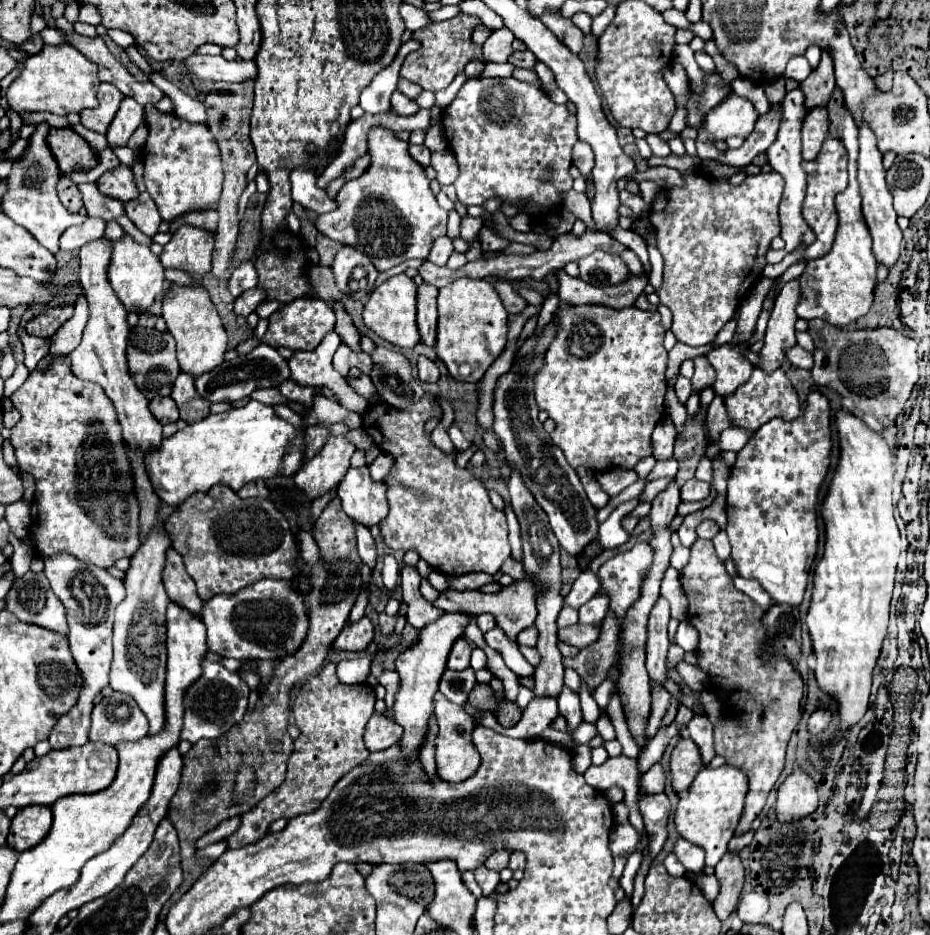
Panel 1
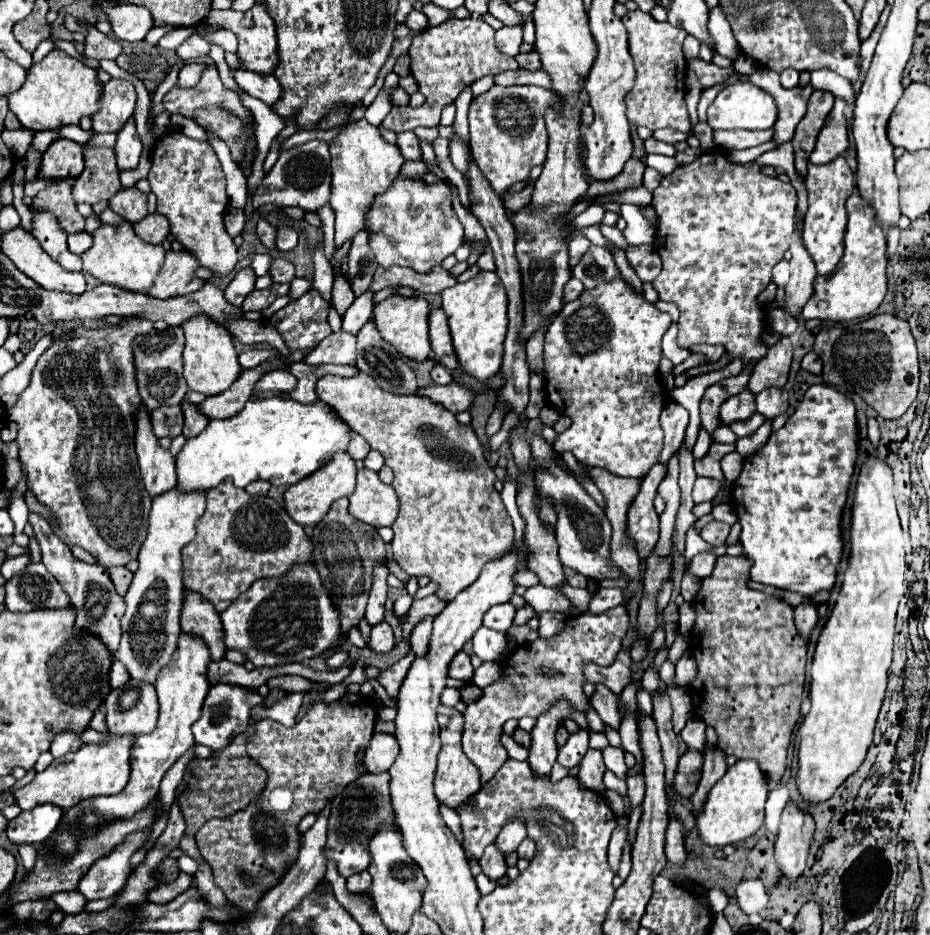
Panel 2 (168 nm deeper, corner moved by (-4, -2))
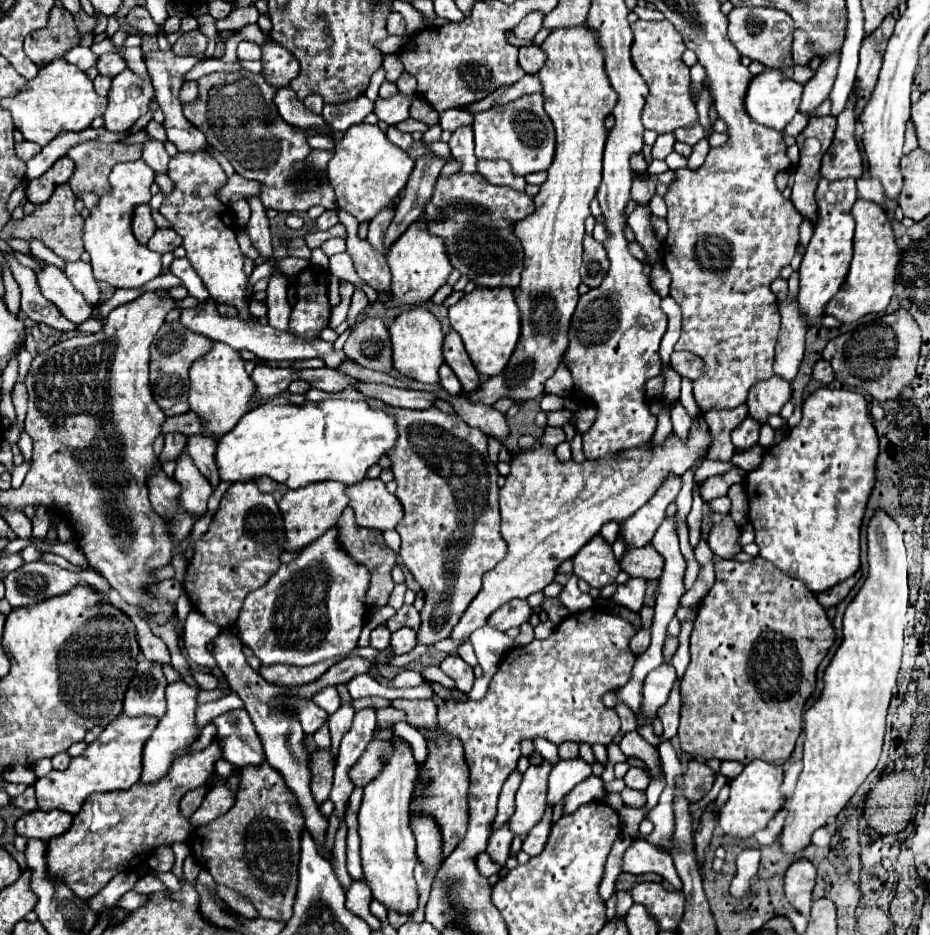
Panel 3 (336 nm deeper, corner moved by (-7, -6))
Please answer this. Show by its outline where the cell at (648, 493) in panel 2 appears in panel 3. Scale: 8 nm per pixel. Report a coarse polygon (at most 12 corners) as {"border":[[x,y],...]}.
{"border":[[653,544],[627,548],[619,566],[629,576],[659,580],[663,556]]}

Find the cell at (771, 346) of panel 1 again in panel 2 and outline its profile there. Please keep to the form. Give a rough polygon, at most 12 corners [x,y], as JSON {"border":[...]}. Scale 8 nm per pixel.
{"border":[[792,342],[774,344],[752,370],[748,390],[784,388]]}

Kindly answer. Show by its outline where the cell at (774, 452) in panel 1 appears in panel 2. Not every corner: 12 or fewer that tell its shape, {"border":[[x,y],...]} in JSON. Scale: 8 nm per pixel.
{"border":[[810,386],[732,490],[754,582],[832,590],[856,406]]}

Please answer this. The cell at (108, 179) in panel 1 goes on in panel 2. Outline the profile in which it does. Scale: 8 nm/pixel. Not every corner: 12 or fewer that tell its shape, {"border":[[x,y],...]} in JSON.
{"border":[[124,188],[110,198],[110,208],[128,220],[148,216],[146,194]]}

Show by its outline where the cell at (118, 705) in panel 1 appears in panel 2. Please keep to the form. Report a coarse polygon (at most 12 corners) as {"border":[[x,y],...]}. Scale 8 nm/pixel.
{"border":[[130,680],[104,702],[110,734],[146,734],[156,690]]}

